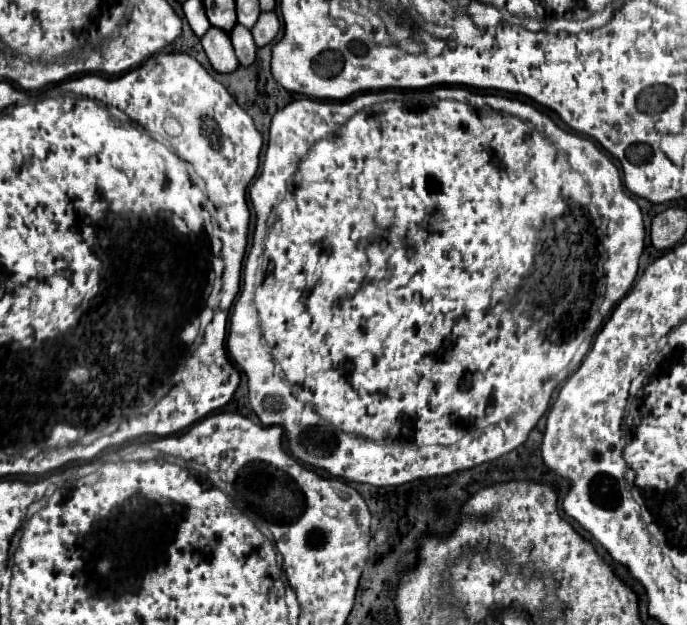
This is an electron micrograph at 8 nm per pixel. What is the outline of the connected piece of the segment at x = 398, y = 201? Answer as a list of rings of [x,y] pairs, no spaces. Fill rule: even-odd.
[[[449,86],[449,98],[439,98],[439,96],[435,96],[435,90],[437,90],[437,88],[431,88],[431,90],[409,90],[409,92],[407,92],[407,90],[405,90],[405,92],[401,92],[401,90],[385,90],[385,92],[369,92],[369,91],[368,91],[368,92],[363,92],[363,93],[358,93],[358,94],[356,94],[356,95],[359,95],[359,96],[355,96],[355,98],[353,98],[353,100],[347,100],[347,102],[315,102],[315,100],[293,100],[293,102],[291,102],[291,104],[287,104],[287,106],[285,106],[285,108],[283,108],[283,110],[279,110],[279,112],[277,112],[277,114],[275,114],[275,116],[273,116],[273,120],[271,120],[271,126],[269,126],[269,144],[267,144],[267,150],[265,150],[265,158],[263,158],[263,168],[261,168],[261,174],[259,174],[259,178],[255,178],[255,182],[253,182],[253,184],[251,184],[251,188],[249,188],[249,196],[251,196],[251,202],[252,202],[252,205],[253,205],[253,208],[254,208],[254,212],[255,212],[255,216],[257,216],[257,226],[255,226],[255,236],[253,236],[253,244],[252,244],[252,247],[251,247],[251,249],[250,249],[250,251],[249,251],[249,253],[248,253],[248,255],[247,255],[247,258],[246,258],[246,263],[245,263],[245,264],[244,264],[244,271],[243,271],[243,282],[244,282],[244,285],[243,285],[243,288],[241,288],[241,291],[240,291],[240,296],[238,296],[238,298],[237,298],[237,302],[235,302],[235,308],[233,308],[233,316],[231,316],[231,328],[229,328],[229,340],[227,340],[227,348],[229,348],[229,354],[231,354],[231,358],[233,358],[233,360],[235,360],[235,362],[237,362],[237,364],[239,364],[239,366],[241,366],[241,368],[243,368],[243,370],[245,370],[245,374],[247,374],[247,380],[249,380],[249,382],[247,382],[247,384],[249,384],[249,400],[251,400],[251,406],[253,406],[253,410],[255,410],[255,414],[257,414],[257,416],[259,416],[259,420],[261,420],[261,424],[263,424],[263,426],[273,426],[273,424],[277,424],[277,426],[281,426],[281,428],[283,428],[283,430],[285,430],[285,436],[287,436],[287,440],[289,440],[289,450],[291,450],[291,454],[293,454],[293,456],[295,456],[295,458],[299,458],[299,460],[303,460],[303,462],[307,462],[307,464],[311,464],[311,466],[315,466],[315,468],[323,468],[323,470],[327,470],[327,472],[329,472],[329,474],[331,474],[331,476],[335,476],[335,478],[345,478],[345,480],[349,480],[349,482],[367,482],[367,484],[373,484],[373,486],[401,486],[401,484],[407,484],[407,482],[413,482],[413,480],[419,480],[419,478],[431,478],[431,476],[447,476],[447,474],[451,474],[451,472],[459,472],[459,470],[471,470],[471,468],[475,468],[475,466],[479,466],[479,464],[485,464],[485,462],[493,462],[493,460],[497,460],[497,458],[501,458],[501,456],[505,456],[505,454],[509,454],[509,452],[511,452],[511,450],[515,450],[515,448],[517,448],[517,446],[521,446],[521,444],[523,444],[523,442],[525,442],[525,440],[527,440],[527,436],[529,436],[529,432],[531,432],[531,430],[533,430],[533,428],[535,428],[535,426],[537,426],[537,422],[539,422],[539,420],[541,420],[541,416],[543,416],[543,414],[546,414],[546,413],[547,413],[547,412],[548,412],[548,410],[549,410],[549,404],[551,404],[551,396],[553,396],[553,392],[555,392],[555,388],[557,388],[557,386],[559,386],[559,385],[562,385],[562,384],[563,384],[563,383],[564,383],[564,382],[565,382],[565,381],[566,381],[566,379],[567,379],[567,378],[568,378],[568,377],[569,377],[569,376],[570,376],[570,375],[571,375],[571,374],[573,374],[573,372],[575,372],[575,371],[576,371],[576,370],[577,370],[577,369],[578,369],[578,368],[579,368],[579,366],[580,366],[580,365],[581,365],[581,363],[582,363],[582,360],[583,360],[583,359],[584,359],[584,358],[585,358],[585,356],[586,356],[586,354],[587,354],[587,352],[589,352],[589,348],[591,348],[591,338],[593,338],[593,336],[595,336],[595,330],[599,330],[599,326],[601,326],[601,324],[603,324],[603,320],[601,320],[601,316],[597,316],[597,310],[595,310],[595,308],[597,308],[597,302],[599,302],[599,304],[601,304],[601,296],[603,296],[603,284],[605,284],[605,282],[603,282],[603,276],[605,276],[605,278],[607,278],[607,292],[605,292],[605,306],[615,306],[615,304],[617,304],[617,302],[619,302],[619,300],[621,300],[621,298],[623,298],[623,296],[625,296],[625,294],[627,294],[627,292],[629,292],[629,288],[631,288],[631,284],[633,284],[633,280],[635,280],[635,276],[637,276],[637,266],[639,266],[639,258],[641,258],[641,252],[643,252],[643,238],[645,238],[645,226],[643,226],[643,216],[641,216],[641,210],[639,210],[639,206],[637,206],[637,202],[635,202],[635,200],[633,200],[633,198],[631,198],[631,196],[629,196],[629,194],[627,194],[627,192],[625,192],[625,188],[623,188],[623,184],[621,184],[621,178],[619,178],[619,170],[617,170],[617,166],[615,166],[615,164],[613,164],[613,162],[611,162],[611,160],[609,160],[609,156],[607,156],[607,154],[605,154],[605,152],[603,152],[603,150],[599,150],[599,148],[597,148],[597,146],[595,146],[595,144],[593,144],[593,142],[591,142],[591,140],[587,140],[587,138],[583,138],[583,136],[577,136],[577,134],[571,134],[571,132],[567,132],[567,130],[563,130],[563,128],[559,128],[559,126],[557,126],[557,124],[555,124],[555,122],[553,122],[553,120],[551,120],[551,118],[549,118],[549,116],[547,116],[547,114],[543,114],[543,112],[539,112],[539,110],[537,110],[537,108],[533,108],[533,106],[531,106],[531,104],[527,104],[527,102],[521,102],[521,100],[515,100],[515,98],[507,98],[507,96],[497,96],[497,94],[475,94],[475,92],[471,92],[471,90],[465,90],[465,88],[453,88],[453,86]],[[603,240],[605,240],[605,250],[607,250],[607,262],[605,262],[605,272],[603,272],[603,268],[601,268],[601,266],[603,266],[603,254],[605,254],[605,252],[603,252]],[[257,270],[261,270],[261,272],[263,272],[263,276],[261,276],[261,282],[259,282],[259,284],[253,284],[253,278],[251,278],[251,280],[249,280],[249,276],[253,276],[253,274],[255,274],[255,272],[257,272]],[[251,296],[253,296],[253,306],[255,306],[255,310],[257,310],[257,314],[255,314],[255,316],[253,316],[253,318],[255,318],[255,322],[251,322],[251,316],[249,316],[249,318],[245,318],[245,314],[251,314],[251,312],[249,312],[249,306],[251,306]],[[529,302],[531,302],[531,308],[533,308],[533,318],[531,318],[531,320],[535,320],[535,322],[537,322],[537,324],[535,324],[535,330],[533,330],[533,328],[531,328],[531,326],[529,326]]]

